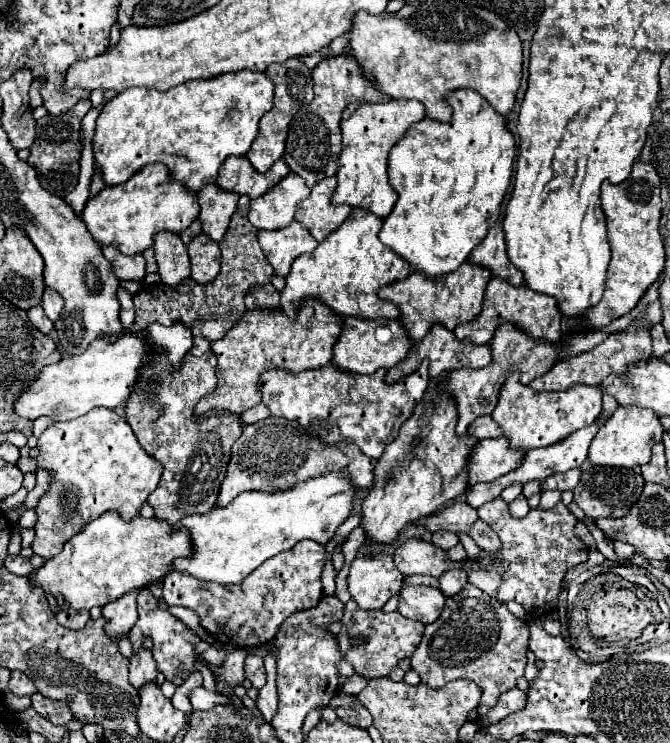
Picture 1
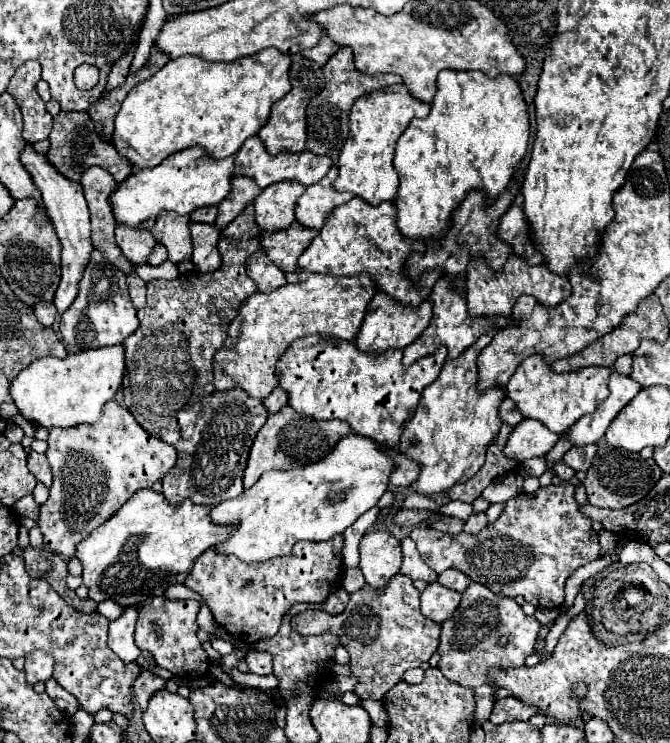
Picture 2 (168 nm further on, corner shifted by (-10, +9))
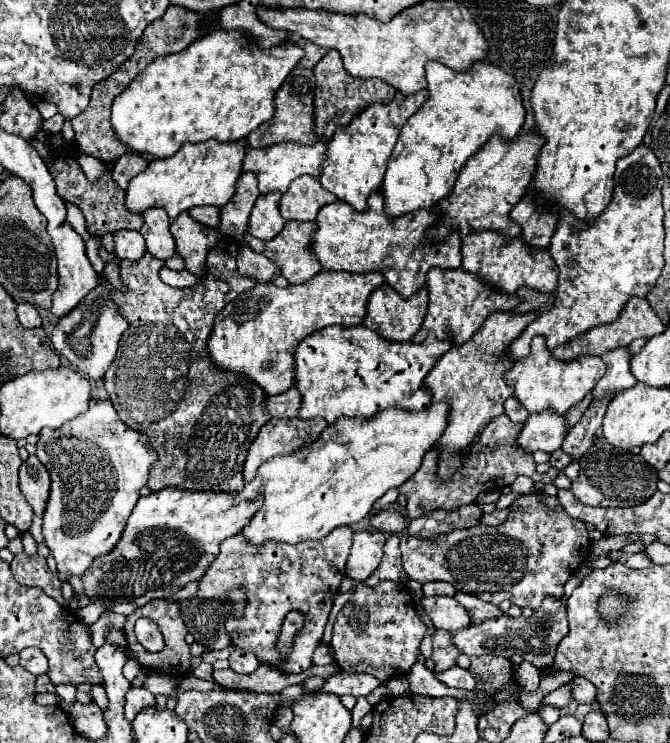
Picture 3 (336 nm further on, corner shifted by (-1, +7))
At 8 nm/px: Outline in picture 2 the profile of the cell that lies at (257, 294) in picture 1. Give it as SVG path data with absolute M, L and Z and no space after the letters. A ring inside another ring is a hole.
M265 251L253 253L245 265L247 265L247 275L255 281L261 293L271 293L287 283L285 273L279 267L275 267L275 263L265 255Z

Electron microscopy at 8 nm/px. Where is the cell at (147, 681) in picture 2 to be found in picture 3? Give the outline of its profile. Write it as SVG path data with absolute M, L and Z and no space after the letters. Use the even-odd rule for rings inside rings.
M132 687L126 693L126 705L124 705L124 717L126 721L134 721L136 713L144 707L150 707L156 703L156 697L146 687Z

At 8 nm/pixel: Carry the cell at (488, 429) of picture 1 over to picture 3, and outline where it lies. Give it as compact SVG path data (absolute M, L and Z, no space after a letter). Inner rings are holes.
M510 397L510 399L504 403L504 413L506 413L506 417L510 417L510 421L514 421L514 423L524 423L524 421L528 419L528 415L530 415L514 397Z

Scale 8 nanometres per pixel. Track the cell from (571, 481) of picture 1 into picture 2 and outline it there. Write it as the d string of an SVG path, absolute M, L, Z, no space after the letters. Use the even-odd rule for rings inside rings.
M593 443L593 445L585 445L585 447L575 445L571 451L567 451L567 453L563 455L563 461L565 461L569 467L573 467L575 471L587 471L589 465L591 465L591 459L593 459L593 455L595 455L595 451L597 451L597 445L595 445L595 443Z

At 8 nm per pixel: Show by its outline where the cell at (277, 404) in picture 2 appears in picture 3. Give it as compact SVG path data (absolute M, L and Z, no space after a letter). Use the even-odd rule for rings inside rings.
M290 387L280 395L272 395L266 401L266 409L272 417L296 417L300 409L300 393L298 389Z

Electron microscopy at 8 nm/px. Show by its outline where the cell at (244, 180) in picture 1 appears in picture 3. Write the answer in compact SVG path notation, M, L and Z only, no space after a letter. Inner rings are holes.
M318 141L316 145L298 145L298 143L278 143L262 149L246 147L246 157L242 161L242 171L252 171L260 181L260 193L272 193L272 191L286 191L290 183L300 175L314 175L320 177L322 163L326 157L326 143Z

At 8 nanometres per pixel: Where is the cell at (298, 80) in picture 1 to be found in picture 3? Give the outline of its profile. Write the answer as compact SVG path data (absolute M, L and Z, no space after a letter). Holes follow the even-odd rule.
M294 67L292 73L286 77L286 81L282 83L282 87L278 89L278 93L274 97L274 107L276 107L274 117L248 135L248 145L250 147L270 147L270 145L282 143L282 141L294 141L294 143L300 143L300 145L312 145L312 143L320 141L314 135L314 117L312 117L314 89L316 89L316 85L314 85L312 69Z

